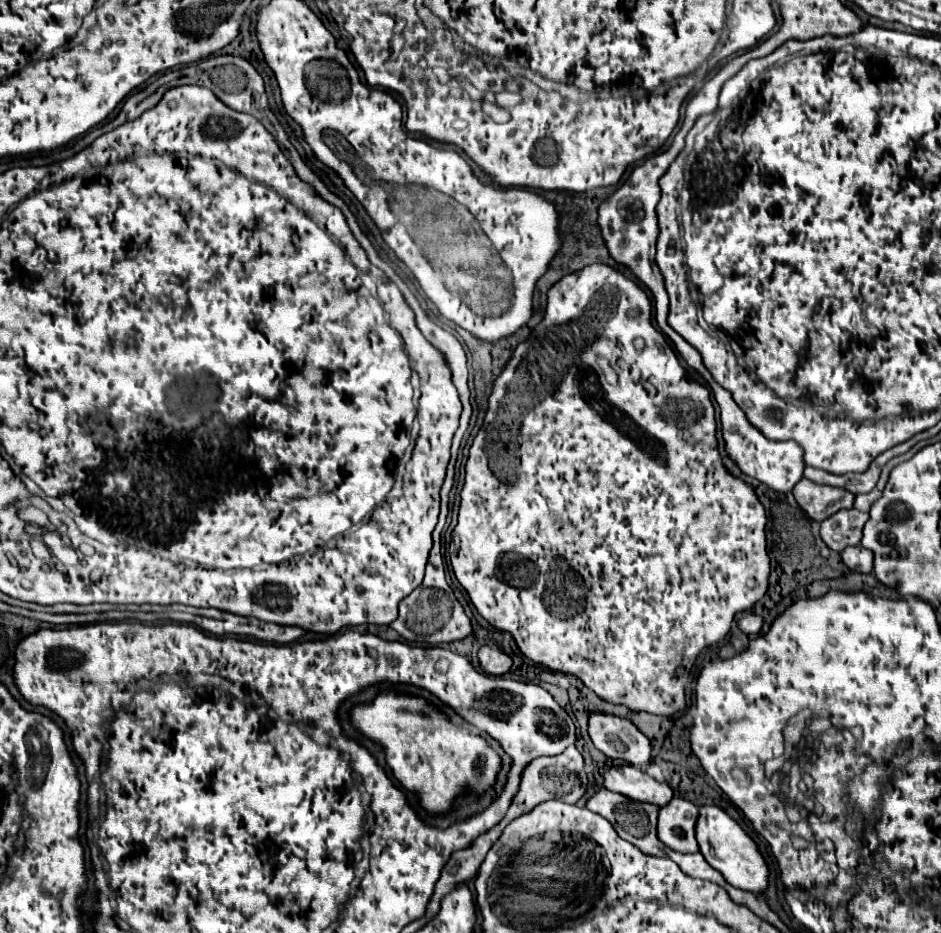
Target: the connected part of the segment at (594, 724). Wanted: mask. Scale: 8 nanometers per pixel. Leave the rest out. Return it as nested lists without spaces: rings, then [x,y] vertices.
[[[594,711],[588,715],[588,735],[594,747],[610,759],[622,759],[630,765],[650,761],[650,741],[630,719]]]

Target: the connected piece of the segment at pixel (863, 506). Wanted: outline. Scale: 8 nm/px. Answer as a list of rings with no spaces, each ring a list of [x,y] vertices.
[[[874,489],[874,491],[866,493],[866,495],[856,495],[854,509],[858,509],[858,511],[864,511],[864,513],[866,513],[866,511],[870,509],[870,505],[872,505],[878,497],[882,497],[882,491],[878,491],[878,489]]]

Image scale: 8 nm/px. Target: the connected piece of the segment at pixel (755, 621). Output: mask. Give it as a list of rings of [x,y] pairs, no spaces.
[[[748,613],[748,615],[744,615],[740,621],[738,621],[738,629],[740,631],[744,631],[744,633],[758,633],[760,629],[762,629],[762,617],[758,617],[758,615],[752,615],[752,613]]]

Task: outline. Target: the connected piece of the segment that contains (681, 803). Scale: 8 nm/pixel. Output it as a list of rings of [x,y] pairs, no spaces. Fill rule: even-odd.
[[[674,797],[660,807],[658,813],[658,839],[678,853],[696,853],[698,841],[694,835],[698,807],[682,797]]]

